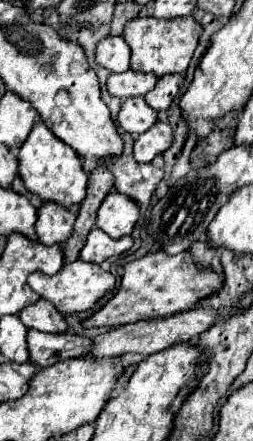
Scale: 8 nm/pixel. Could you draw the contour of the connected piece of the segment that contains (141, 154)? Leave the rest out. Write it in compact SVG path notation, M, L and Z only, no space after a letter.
M157 121L151 129L147 129L145 133L141 133L135 139L133 157L139 163L149 163L155 155L163 153L171 145L171 137L173 137L173 131L171 131L169 123Z

